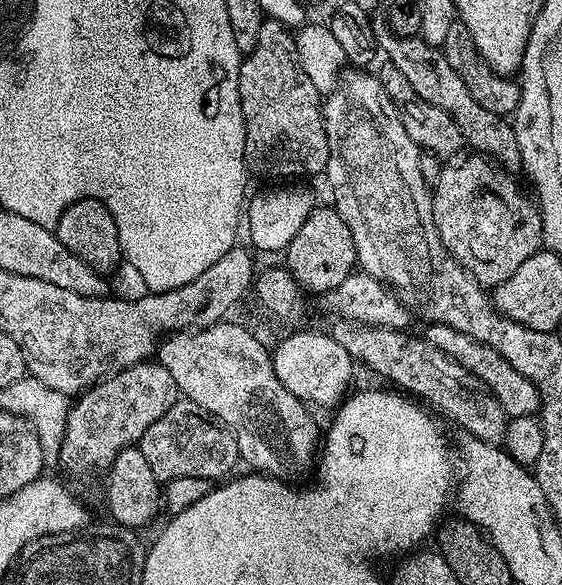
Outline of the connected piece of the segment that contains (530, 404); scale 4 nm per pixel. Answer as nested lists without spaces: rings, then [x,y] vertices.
[[[428,323],[426,328],[426,340],[433,346],[437,346],[437,350],[445,350],[445,354],[449,354],[449,358],[456,360],[461,366],[465,366],[465,370],[477,374],[477,378],[481,378],[481,382],[485,382],[485,386],[494,394],[497,402],[501,402],[508,417],[534,416],[538,413],[539,391],[537,386],[533,386],[533,382],[529,382],[529,378],[517,374],[517,370],[513,370],[513,366],[509,366],[509,362],[505,362],[505,358],[501,358],[501,354],[497,354],[497,350],[489,350],[489,346],[477,342],[477,338],[469,338],[469,334],[461,334],[461,330],[453,330],[453,326]]]

